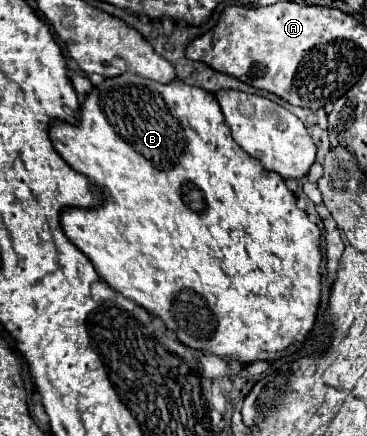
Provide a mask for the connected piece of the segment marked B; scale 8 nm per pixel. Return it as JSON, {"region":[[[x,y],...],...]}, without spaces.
{"region":[[[137,73],[107,77],[99,85],[95,85],[91,93],[85,95],[79,109],[79,121],[75,125],[59,119],[53,121],[49,127],[49,137],[57,153],[75,171],[87,175],[95,185],[99,185],[107,193],[103,195],[101,207],[93,207],[93,209],[67,207],[61,213],[61,227],[65,235],[91,259],[95,271],[103,281],[107,281],[115,291],[129,297],[143,309],[147,309],[153,317],[159,317],[165,323],[165,327],[173,335],[177,335],[177,339],[183,345],[193,347],[197,351],[209,351],[219,357],[229,355],[231,359],[247,365],[257,359],[261,361],[279,359],[281,355],[299,349],[295,345],[299,345],[305,339],[305,335],[311,331],[315,323],[319,295],[321,295],[321,251],[319,251],[321,231],[315,223],[309,221],[307,213],[297,207],[297,199],[287,189],[283,177],[279,177],[279,173],[271,173],[255,157],[251,157],[249,153],[239,149],[239,145],[235,145],[235,139],[229,133],[229,125],[225,123],[225,117],[213,93],[187,85],[181,79],[169,83],[157,83]]]}

